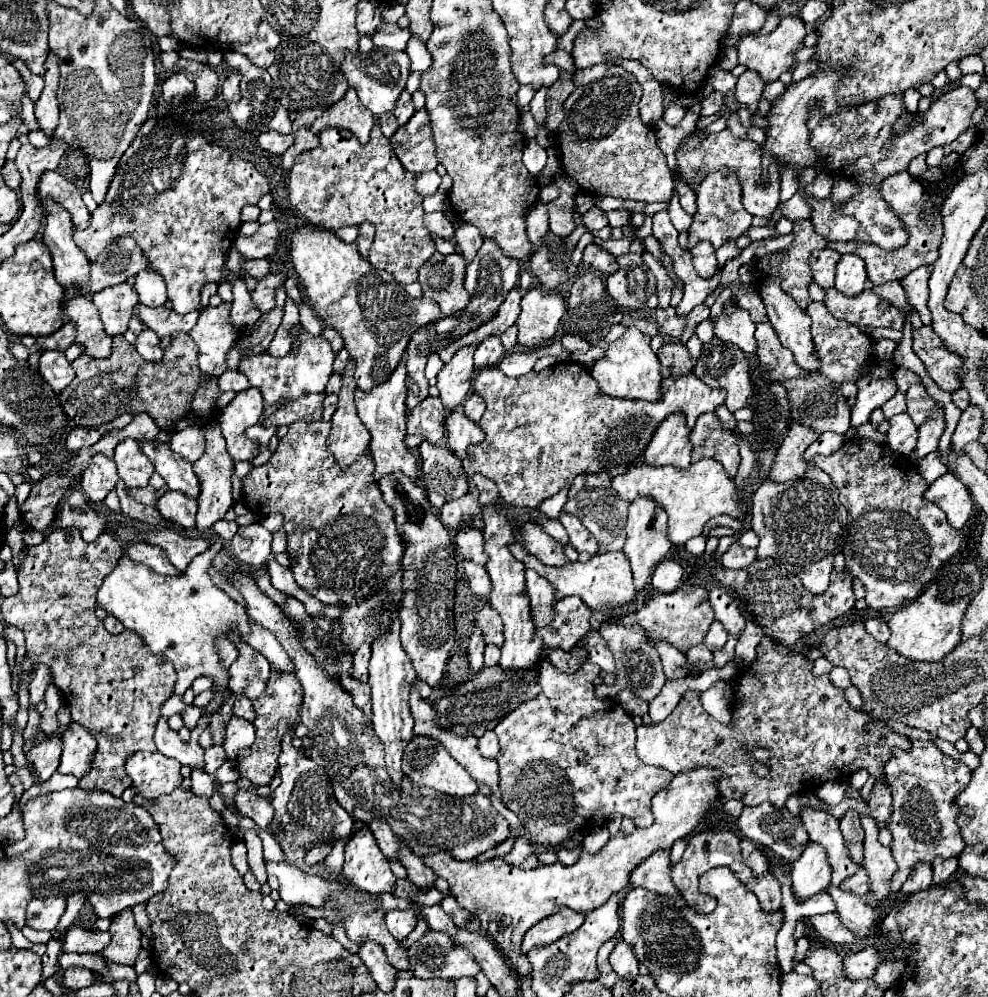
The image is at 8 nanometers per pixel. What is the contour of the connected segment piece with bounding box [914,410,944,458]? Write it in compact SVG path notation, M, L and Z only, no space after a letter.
M942 410L932 414L932 418L920 426L920 434L918 434L918 446L914 450L916 458L924 458L926 454L934 452L938 448L938 440L944 432L944 416Z

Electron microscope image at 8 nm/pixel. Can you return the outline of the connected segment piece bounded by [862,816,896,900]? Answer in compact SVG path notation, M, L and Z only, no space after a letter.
M862 816L864 828L864 870L868 872L872 886L870 892L876 900L884 900L890 896L890 878L896 872L896 862L892 858L892 850L882 846L878 840L878 824L870 816Z

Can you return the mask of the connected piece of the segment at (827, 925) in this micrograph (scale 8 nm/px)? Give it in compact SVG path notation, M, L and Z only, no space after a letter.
M834 912L810 916L808 922L824 940L830 940L830 942L836 942L836 944L850 944L856 938L850 930L846 930L842 926L842 922L838 920L838 916Z

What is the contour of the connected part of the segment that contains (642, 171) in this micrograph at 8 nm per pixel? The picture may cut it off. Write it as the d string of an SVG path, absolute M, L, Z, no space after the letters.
M596 64L592 68L580 70L580 82L576 90L564 102L564 120L558 126L556 142L560 150L560 162L564 172L578 182L580 188L598 196L618 196L626 200L644 200L644 202L670 202L674 180L666 166L666 156L656 144L656 130L640 120L638 102L640 86L636 78L620 66L614 64Z

